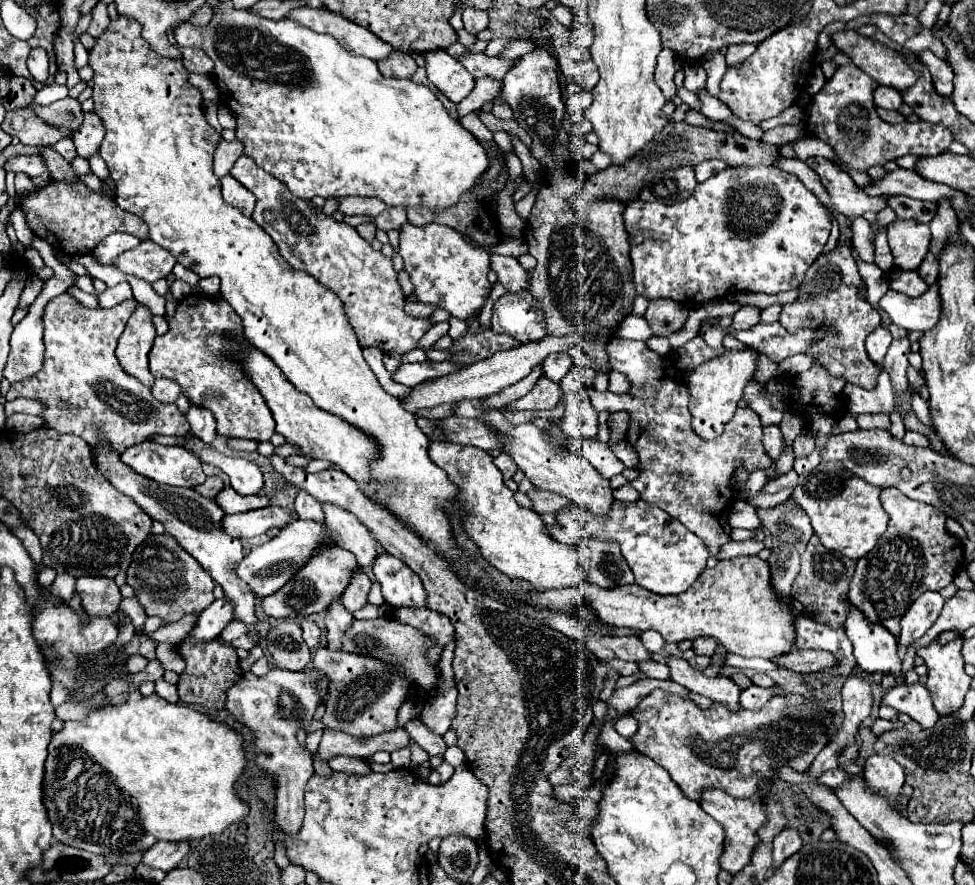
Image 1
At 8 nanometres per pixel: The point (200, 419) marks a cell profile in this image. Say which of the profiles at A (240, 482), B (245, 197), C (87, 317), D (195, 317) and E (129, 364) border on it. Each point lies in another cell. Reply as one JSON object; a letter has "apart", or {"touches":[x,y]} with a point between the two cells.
{"A":{"touches":[201,440]},"B":"apart","C":{"touches":[188,423]},"D":{"touches":[210,411]},"E":"apart"}

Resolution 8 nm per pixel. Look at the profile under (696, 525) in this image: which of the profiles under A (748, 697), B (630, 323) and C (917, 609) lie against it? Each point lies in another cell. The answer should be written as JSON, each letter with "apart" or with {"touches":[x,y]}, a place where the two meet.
{"A":"apart","B":{"touches":[628,339]},"C":"apart"}

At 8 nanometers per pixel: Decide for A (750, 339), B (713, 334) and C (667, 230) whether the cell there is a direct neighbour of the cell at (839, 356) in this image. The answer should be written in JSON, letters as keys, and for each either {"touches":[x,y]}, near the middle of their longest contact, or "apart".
{"A":{"touches":[805,329]},"B":"apart","C":{"touches":[808,268]}}

